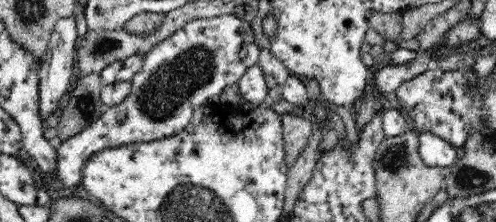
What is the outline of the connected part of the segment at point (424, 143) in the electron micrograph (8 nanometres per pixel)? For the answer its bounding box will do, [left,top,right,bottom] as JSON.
[418,132,459,168]

